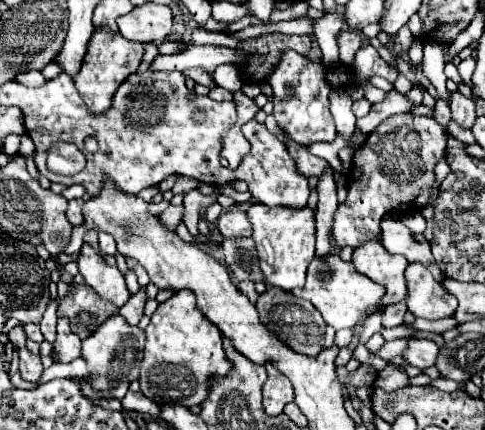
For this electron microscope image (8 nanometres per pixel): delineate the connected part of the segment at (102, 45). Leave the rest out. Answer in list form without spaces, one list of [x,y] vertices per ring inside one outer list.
[[[96,28],[86,54],[82,58],[82,66],[78,70],[78,74],[74,76],[76,88],[82,94],[82,98],[86,100],[86,106],[90,108],[90,112],[104,112],[110,102],[114,92],[118,90],[118,84],[122,84],[122,80],[126,80],[126,76],[130,76],[132,72],[138,70],[140,62],[142,62],[142,54],[144,48],[142,44],[134,44],[126,38],[122,38],[118,32],[112,32],[110,28]]]

